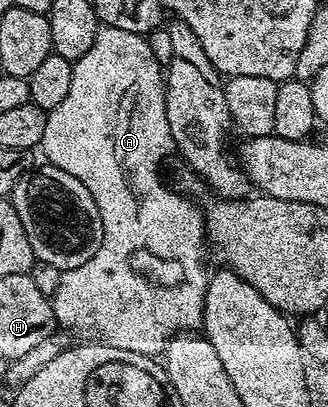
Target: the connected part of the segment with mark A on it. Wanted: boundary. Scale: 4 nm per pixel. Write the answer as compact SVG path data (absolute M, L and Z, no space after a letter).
M105 25L100 28L98 35L94 39L94 47L90 47L90 51L86 51L86 55L82 55L82 59L78 59L72 66L72 78L70 79L70 95L66 95L66 99L62 99L62 103L58 103L58 107L54 107L48 113L48 122L46 123L46 131L42 135L40 145L46 156L47 164L58 167L62 171L66 171L70 175L74 175L74 179L78 179L86 187L86 191L90 191L90 195L94 195L94 203L98 207L98 215L102 219L102 243L98 247L98 251L94 251L94 259L90 259L86 263L82 263L82 267L74 267L73 269L63 270L60 274L60 282L58 283L58 291L50 298L52 303L52 310L56 316L57 326L61 330L67 331L69 334L75 335L80 339L91 339L96 343L103 343L110 347L118 347L122 351L134 351L135 353L141 353L147 357L156 357L157 355L163 354L165 346L173 337L177 335L187 334L189 331L196 331L203 326L204 323L204 296L208 290L208 282L210 280L209 270L204 270L204 249L206 253L206 230L204 227L204 215L199 204L195 205L191 196L185 195L183 192L171 189L170 186L164 185L164 181L160 178L160 164L164 161L164 156L168 152L172 153L174 146L171 137L170 123L167 122L166 115L166 93L165 93L165 70L162 68L161 63L154 57L153 52L150 49L150 43L148 42L147 36L139 33L131 33L130 31L122 31L118 27L110 27Z

